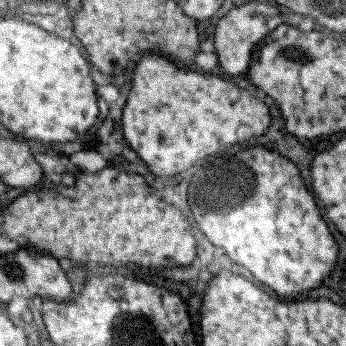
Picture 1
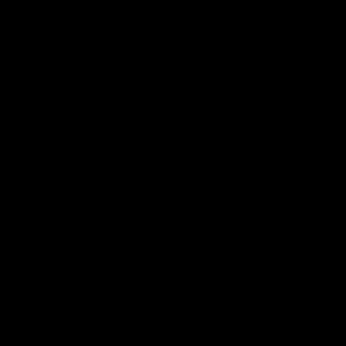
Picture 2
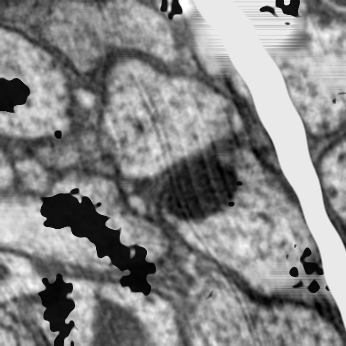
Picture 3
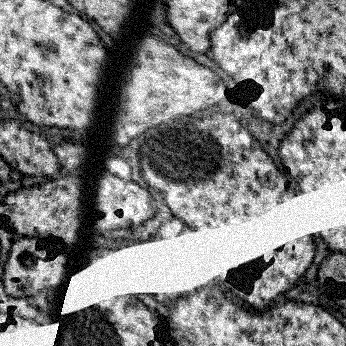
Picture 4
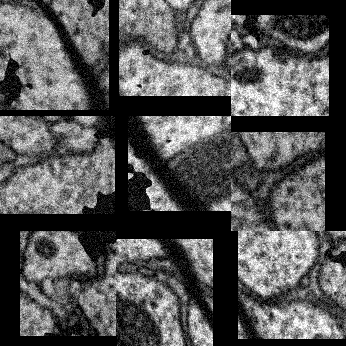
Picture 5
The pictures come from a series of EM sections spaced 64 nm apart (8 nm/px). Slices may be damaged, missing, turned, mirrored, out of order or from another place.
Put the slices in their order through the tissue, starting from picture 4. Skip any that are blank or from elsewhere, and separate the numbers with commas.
4, 3, 5, 1

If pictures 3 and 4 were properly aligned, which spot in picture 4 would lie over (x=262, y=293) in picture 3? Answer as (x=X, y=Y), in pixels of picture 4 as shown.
(x=262, y=304)

